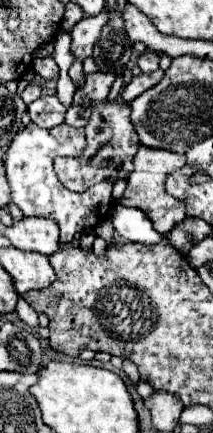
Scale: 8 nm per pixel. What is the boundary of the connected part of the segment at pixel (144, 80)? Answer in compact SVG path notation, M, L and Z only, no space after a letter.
M155 70L155 72L151 72L151 74L139 74L139 76L133 76L133 80L123 88L121 98L123 98L125 102L135 100L139 94L143 94L143 92L149 90L149 88L153 88L157 82L161 82L163 74L165 74L163 70Z

